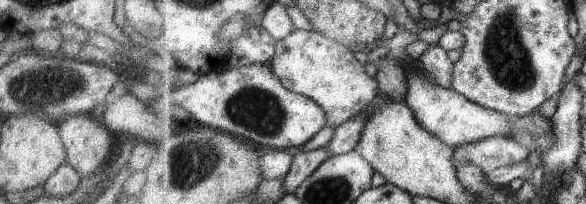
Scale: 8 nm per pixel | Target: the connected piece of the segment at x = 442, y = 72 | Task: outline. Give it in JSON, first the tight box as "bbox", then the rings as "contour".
{"bbox":[419,43,454,87],"contour":[[[439,43],[430,46],[430,50],[419,58],[427,73],[442,87],[454,87],[454,62],[450,60],[448,51]]]}

